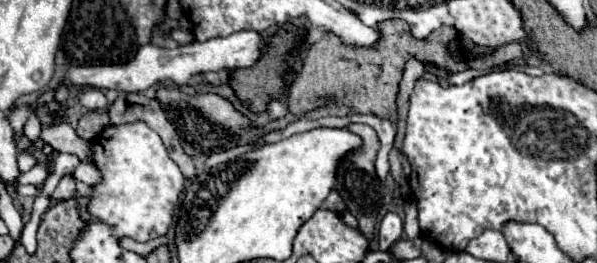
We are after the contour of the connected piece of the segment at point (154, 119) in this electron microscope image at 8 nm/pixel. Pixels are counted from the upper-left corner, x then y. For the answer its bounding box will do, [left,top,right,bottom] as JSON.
[109,93,195,179]

